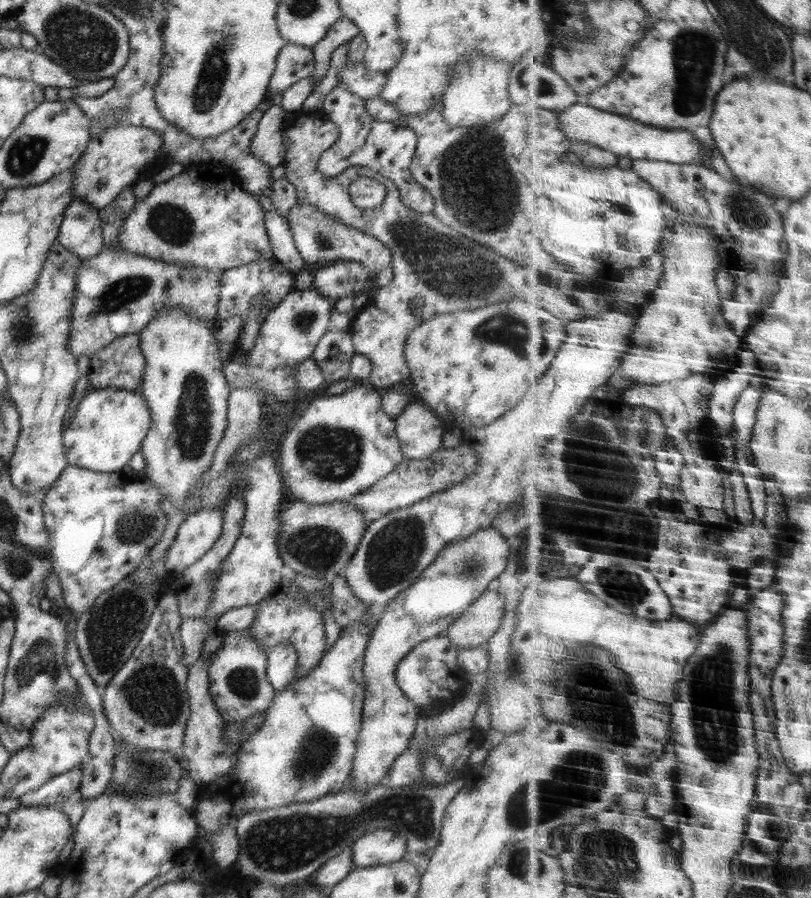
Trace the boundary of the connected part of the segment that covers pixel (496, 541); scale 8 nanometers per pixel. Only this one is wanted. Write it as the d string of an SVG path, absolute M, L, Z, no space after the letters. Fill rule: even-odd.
M494 527L479 529L474 534L461 538L458 542L450 542L445 545L430 567L422 571L420 577L414 580L408 588L402 590L388 604L384 613L378 617L363 656L363 677L365 694L362 709L362 724L356 741L353 767L347 787L351 790L366 790L370 786L380 784L386 776L396 757L407 749L413 737L417 720L421 711L413 700L406 698L397 686L395 670L403 656L412 652L413 648L423 640L440 635L450 627L469 606L486 590L494 587L498 576L506 570L510 560L511 550L515 541L506 539Z

